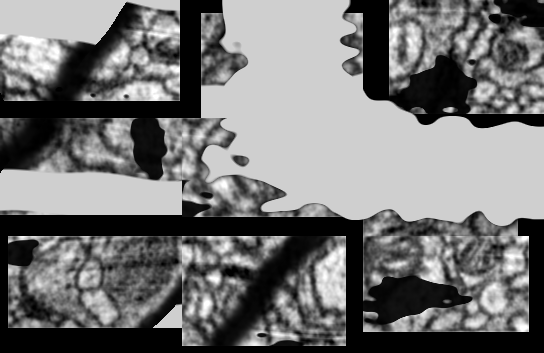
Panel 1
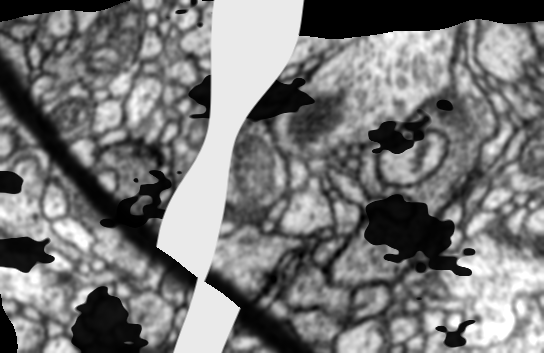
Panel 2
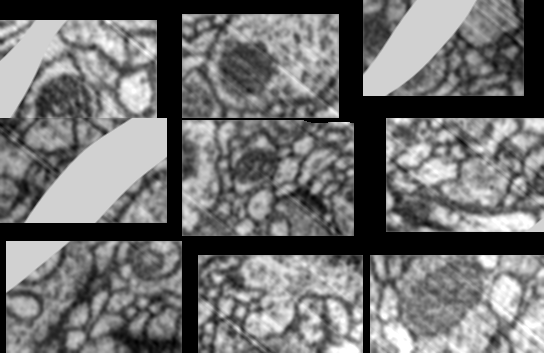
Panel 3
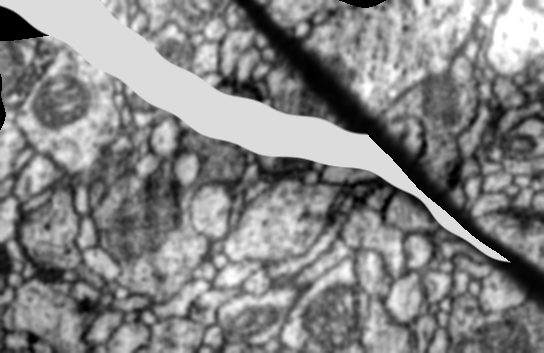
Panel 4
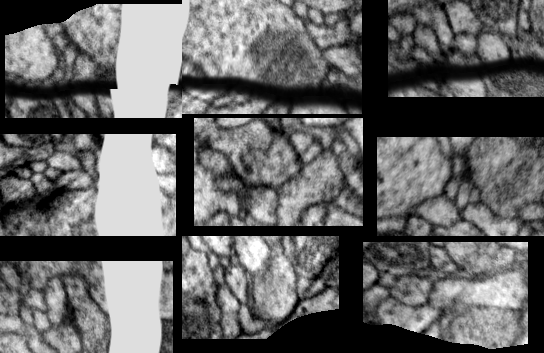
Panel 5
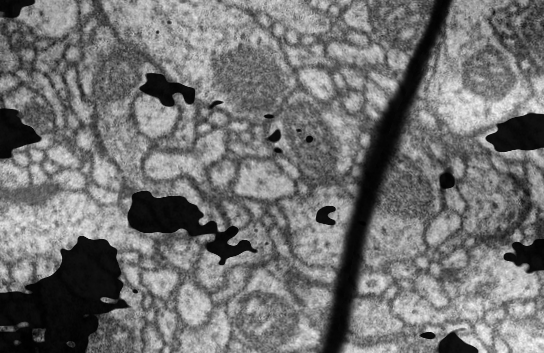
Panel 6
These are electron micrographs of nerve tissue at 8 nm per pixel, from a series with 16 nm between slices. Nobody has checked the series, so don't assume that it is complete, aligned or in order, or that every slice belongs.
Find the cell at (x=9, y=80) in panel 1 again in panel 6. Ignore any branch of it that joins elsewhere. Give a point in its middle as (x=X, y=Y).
(x=517, y=310)

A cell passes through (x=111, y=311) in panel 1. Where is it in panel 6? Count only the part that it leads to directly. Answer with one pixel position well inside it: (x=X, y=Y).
(x=447, y=222)

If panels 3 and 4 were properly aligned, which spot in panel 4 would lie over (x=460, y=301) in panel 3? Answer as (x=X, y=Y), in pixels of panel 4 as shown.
(x=160, y=227)

